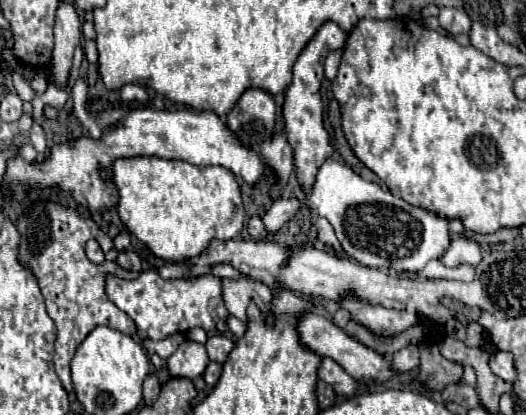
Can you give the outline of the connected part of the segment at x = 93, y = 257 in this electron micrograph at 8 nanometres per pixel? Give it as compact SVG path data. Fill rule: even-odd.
M91 240L89 244L87 244L87 258L91 260L91 262L95 262L95 264L99 264L99 262L103 262L105 260L105 254L103 254L103 250L101 250L101 246L95 242L95 240Z

